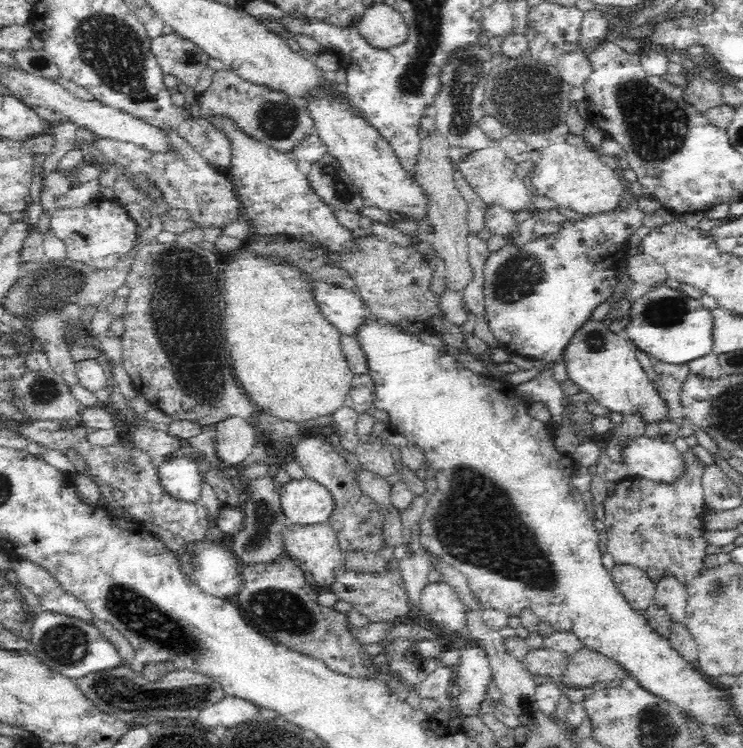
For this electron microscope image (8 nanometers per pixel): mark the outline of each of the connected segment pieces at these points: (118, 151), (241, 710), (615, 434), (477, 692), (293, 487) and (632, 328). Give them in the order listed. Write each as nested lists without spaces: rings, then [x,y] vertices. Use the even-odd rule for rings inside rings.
[[[169,132],[168,135],[170,135],[171,144],[176,149],[180,149],[180,154],[154,154],[132,143],[102,137],[95,137],[91,144],[98,148],[112,164],[120,164],[127,168],[130,174],[148,175],[148,178],[154,181],[154,185],[164,193],[164,201],[170,205],[170,209],[186,210],[189,213],[189,219],[193,223],[200,223],[206,227],[218,229],[234,224],[240,218],[240,215],[243,214],[243,210],[240,209],[240,198],[234,184],[228,182],[222,174],[218,174],[200,154],[197,154],[196,150],[192,149],[186,144],[186,141],[182,140],[182,137],[173,136]]]
[[[225,696],[219,702],[204,708],[196,720],[208,730],[214,730],[218,726],[232,728],[236,724],[242,724],[242,722],[258,718],[258,709],[257,705],[242,698]]]
[[[624,417],[622,424],[616,425],[615,429],[608,434],[610,440],[608,440],[608,444],[606,444],[608,448],[604,451],[607,458],[626,464],[623,457],[625,442],[644,436],[646,425],[646,422],[642,421],[640,417]]]
[[[474,645],[460,651],[460,663],[455,667],[455,678],[461,682],[462,695],[457,703],[460,705],[460,712],[466,716],[478,716],[480,703],[486,698],[488,684],[492,682],[491,665],[485,651],[479,646]]]
[[[308,477],[283,484],[280,500],[288,522],[302,526],[326,523],[335,509],[333,494]]]
[[[667,285],[654,287],[630,303],[630,322],[622,334],[634,346],[666,364],[686,364],[712,351],[712,311],[701,300],[689,298]]]

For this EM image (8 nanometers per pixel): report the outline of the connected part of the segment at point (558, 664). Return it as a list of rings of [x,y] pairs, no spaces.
[[[540,647],[526,654],[521,661],[533,676],[561,677],[566,674],[570,656],[556,650]]]

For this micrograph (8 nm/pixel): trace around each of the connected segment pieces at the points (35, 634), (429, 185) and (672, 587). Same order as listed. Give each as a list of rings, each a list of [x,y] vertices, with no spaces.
[[[44,610],[31,614],[30,621],[30,651],[40,663],[67,678],[74,680],[125,664],[118,650],[100,634],[92,622],[86,622],[69,614]]]
[[[437,131],[429,132],[429,135],[422,139],[422,152],[421,152],[421,161],[418,162],[418,176],[419,181],[418,185],[423,189],[425,195],[430,197],[428,202],[428,208],[432,212],[432,216],[436,218],[424,218],[422,226],[418,228],[418,237],[421,242],[428,242],[432,246],[433,250],[438,256],[445,262],[445,274],[444,274],[444,283],[446,284],[447,291],[454,291],[463,293],[466,290],[466,286],[472,282],[473,270],[472,265],[469,261],[469,244],[468,242],[468,228],[467,228],[467,214],[468,214],[468,203],[466,200],[460,196],[456,184],[453,180],[453,163],[450,158],[450,149],[449,142]]]
[[[662,576],[655,583],[653,603],[669,611],[673,622],[683,622],[687,606],[686,584],[675,576]]]

